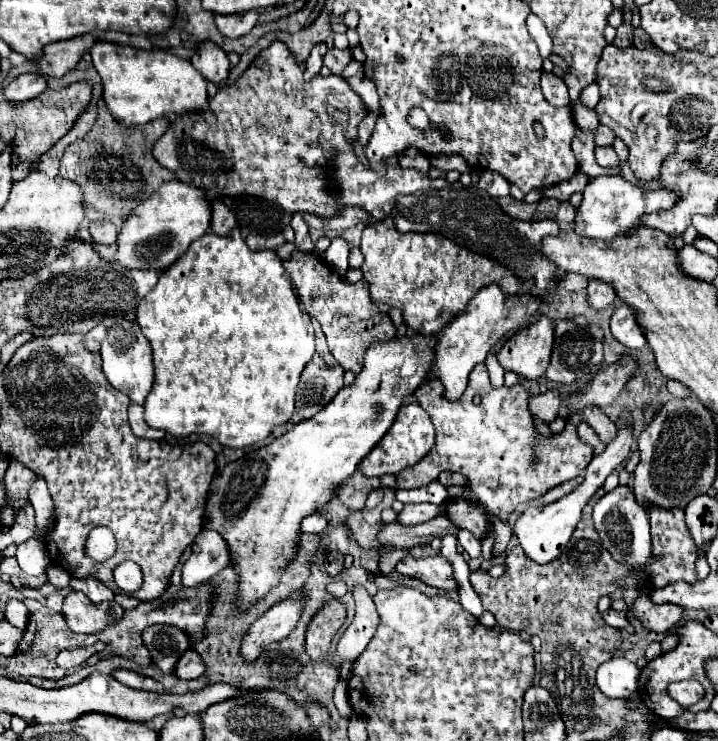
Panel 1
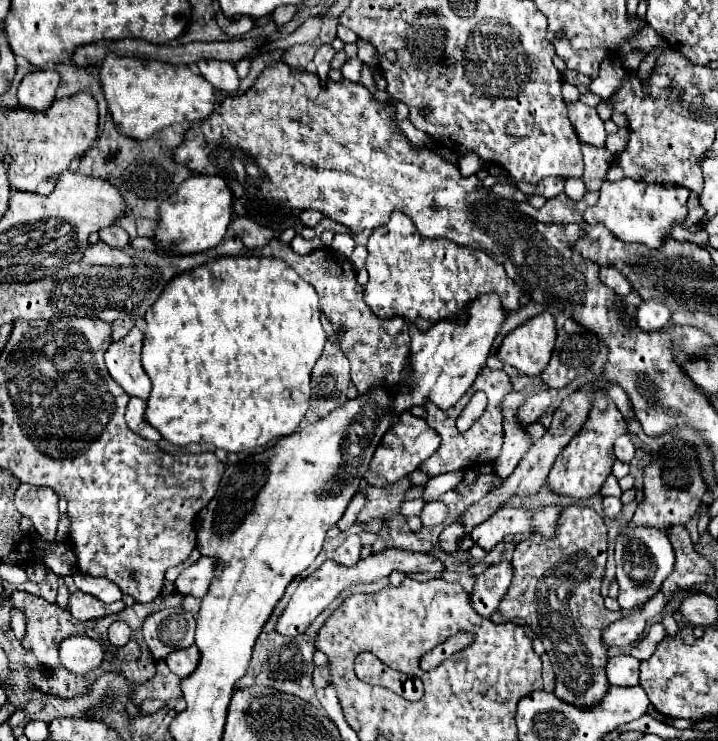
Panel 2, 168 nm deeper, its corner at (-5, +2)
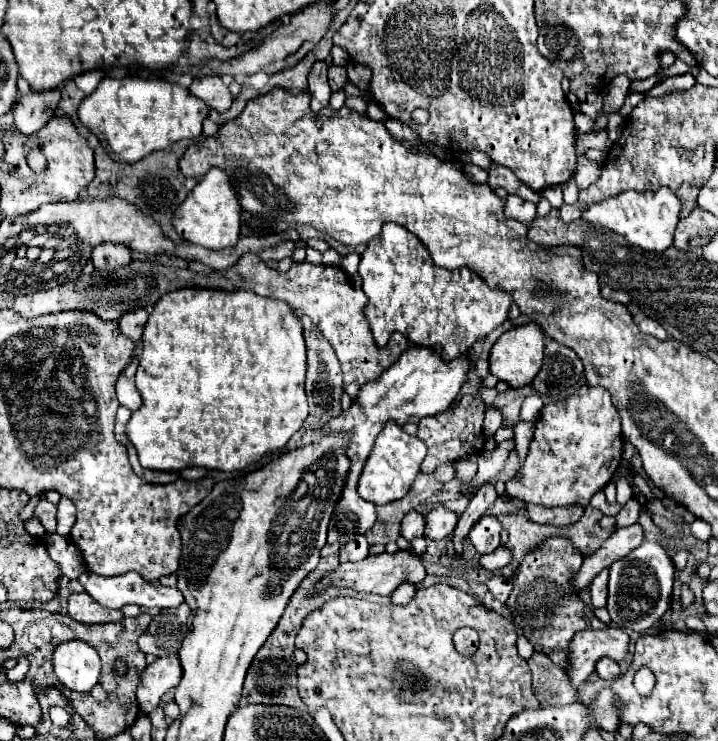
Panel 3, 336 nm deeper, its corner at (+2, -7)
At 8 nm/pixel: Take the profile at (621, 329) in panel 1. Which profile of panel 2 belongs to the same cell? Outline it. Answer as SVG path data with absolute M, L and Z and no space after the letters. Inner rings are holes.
M643 301L637 307L637 313L635 313L633 321L641 331L661 331L669 325L669 319L671 319L671 313L663 303Z

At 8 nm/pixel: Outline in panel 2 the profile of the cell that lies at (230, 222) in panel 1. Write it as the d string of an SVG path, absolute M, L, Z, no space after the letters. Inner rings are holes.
M235 217L231 221L231 231L235 237L239 237L243 241L245 247L255 249L255 247L263 247L263 243L267 243L273 237L273 231L269 227L257 225L255 221L247 219L247 217Z

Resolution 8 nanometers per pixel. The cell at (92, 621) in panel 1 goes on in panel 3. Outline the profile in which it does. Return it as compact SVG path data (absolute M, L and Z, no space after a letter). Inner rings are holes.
M80 592L72 594L68 598L68 614L84 624L106 624L106 622L118 622L124 618L122 610L110 610L98 604L90 594Z

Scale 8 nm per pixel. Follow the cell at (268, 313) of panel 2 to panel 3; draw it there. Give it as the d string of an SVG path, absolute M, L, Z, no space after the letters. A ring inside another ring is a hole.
M184 288L176 292L164 294L156 306L150 310L150 318L146 322L142 334L142 354L136 372L136 388L142 396L142 406L132 412L132 418L126 426L126 436L130 444L136 448L140 466L146 470L158 472L178 472L188 466L202 466L206 470L234 472L244 470L246 466L258 462L264 454L272 454L286 446L286 442L300 430L308 416L308 402L304 394L304 376L306 376L306 344L302 336L302 324L296 312L288 308L288 304L272 298L256 296L248 290L236 292L216 292L216 290L200 290L200 288Z

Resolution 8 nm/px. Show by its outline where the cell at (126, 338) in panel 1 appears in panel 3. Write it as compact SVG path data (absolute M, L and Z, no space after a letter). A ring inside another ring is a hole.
M134 358L126 370L120 374L120 378L116 380L116 394L118 394L118 400L122 406L130 408L130 410L136 410L142 406L142 398L134 386L134 374L136 374L136 368L138 368L138 358Z

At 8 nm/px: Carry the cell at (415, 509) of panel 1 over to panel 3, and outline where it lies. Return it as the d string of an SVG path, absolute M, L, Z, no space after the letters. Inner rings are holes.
M438 506L434 508L428 516L426 516L426 538L430 540L444 540L446 536L450 536L456 528L458 522L458 514L446 506Z

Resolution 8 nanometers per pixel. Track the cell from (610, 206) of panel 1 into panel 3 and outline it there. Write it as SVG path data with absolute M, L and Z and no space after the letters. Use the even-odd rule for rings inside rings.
M660 188L656 192L624 192L614 196L612 200L604 200L594 204L590 210L584 212L584 220L598 222L612 232L626 236L632 244L648 250L648 252L664 252L674 242L674 230L678 224L680 214L680 200L672 194L670 188Z

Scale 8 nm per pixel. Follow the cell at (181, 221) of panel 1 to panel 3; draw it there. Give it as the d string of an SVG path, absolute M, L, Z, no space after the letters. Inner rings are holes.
M210 168L198 186L188 194L184 204L174 212L174 228L178 234L192 244L200 244L210 250L222 250L236 246L240 238L240 200L230 182L230 176L222 168Z

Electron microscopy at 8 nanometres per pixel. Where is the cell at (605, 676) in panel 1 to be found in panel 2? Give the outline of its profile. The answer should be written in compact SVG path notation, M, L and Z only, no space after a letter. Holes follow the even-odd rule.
M631 655L611 657L607 663L607 679L617 687L635 687L639 685L639 661Z

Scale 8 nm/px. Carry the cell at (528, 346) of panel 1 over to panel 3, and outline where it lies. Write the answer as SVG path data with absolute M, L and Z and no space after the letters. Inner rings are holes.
M528 322L504 332L496 340L490 352L490 374L494 374L502 382L508 382L512 388L524 388L538 374L542 360L544 360L544 332L540 332L538 324Z

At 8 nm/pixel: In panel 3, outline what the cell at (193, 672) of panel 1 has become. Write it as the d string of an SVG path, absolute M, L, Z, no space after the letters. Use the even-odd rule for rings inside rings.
M178 656L154 658L140 674L140 686L136 690L140 710L144 710L146 714L152 712L162 700L162 696L168 690L176 688L176 684L180 682L180 676L182 676L182 668L178 662Z

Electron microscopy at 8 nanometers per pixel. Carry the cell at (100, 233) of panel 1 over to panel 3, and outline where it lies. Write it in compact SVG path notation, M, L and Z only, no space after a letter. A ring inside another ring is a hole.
M98 244L92 252L92 264L98 272L114 272L132 262L132 252L120 244Z

